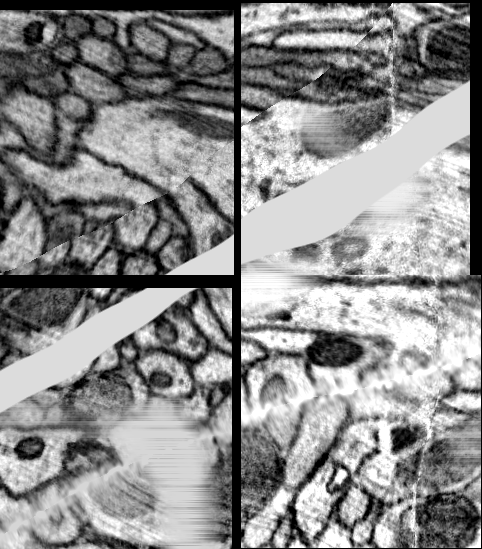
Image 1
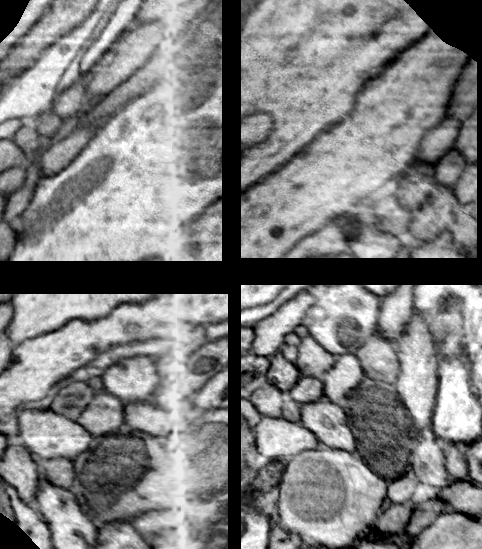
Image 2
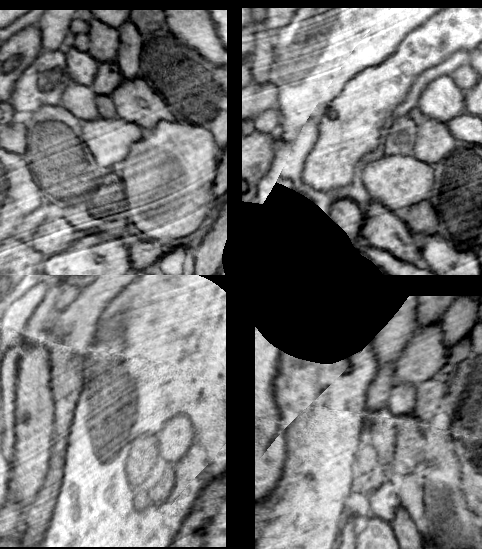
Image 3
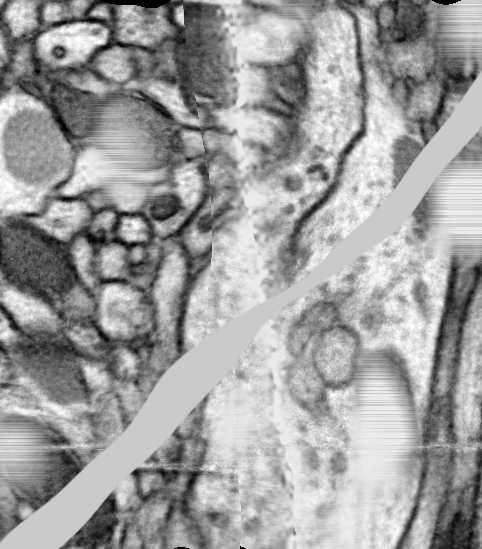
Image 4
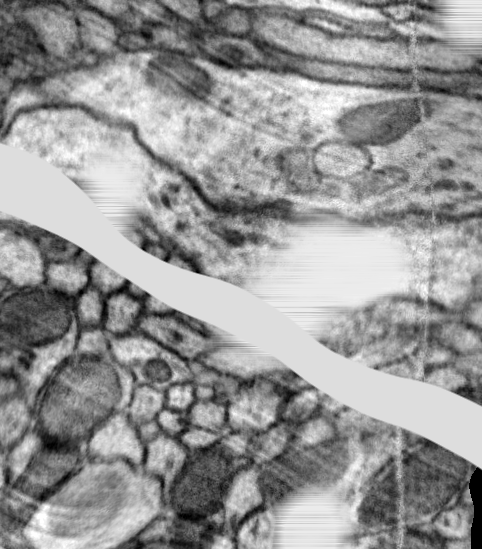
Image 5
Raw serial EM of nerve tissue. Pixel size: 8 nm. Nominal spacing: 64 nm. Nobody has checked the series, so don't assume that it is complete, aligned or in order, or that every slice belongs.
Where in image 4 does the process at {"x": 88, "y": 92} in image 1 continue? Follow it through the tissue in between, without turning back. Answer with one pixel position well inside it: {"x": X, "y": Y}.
{"x": 423, "y": 103}

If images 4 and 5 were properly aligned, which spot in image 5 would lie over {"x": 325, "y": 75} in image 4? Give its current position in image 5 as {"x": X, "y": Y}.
{"x": 75, "y": 154}

